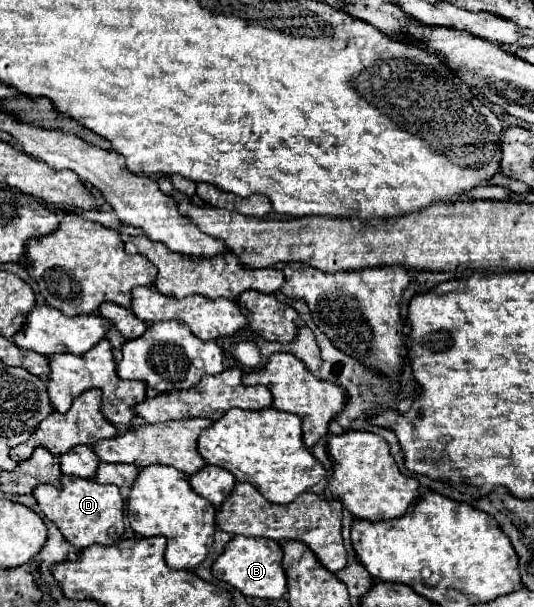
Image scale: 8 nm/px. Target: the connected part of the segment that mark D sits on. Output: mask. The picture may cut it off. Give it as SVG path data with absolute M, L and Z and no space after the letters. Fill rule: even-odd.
M63 476L61 488L55 488L51 484L41 484L33 490L33 496L39 502L41 512L57 524L61 534L69 544L75 548L85 548L91 544L115 544L121 540L125 532L123 524L123 510L125 502L117 486L113 484L99 484L95 480L87 478L75 478L75 476Z

